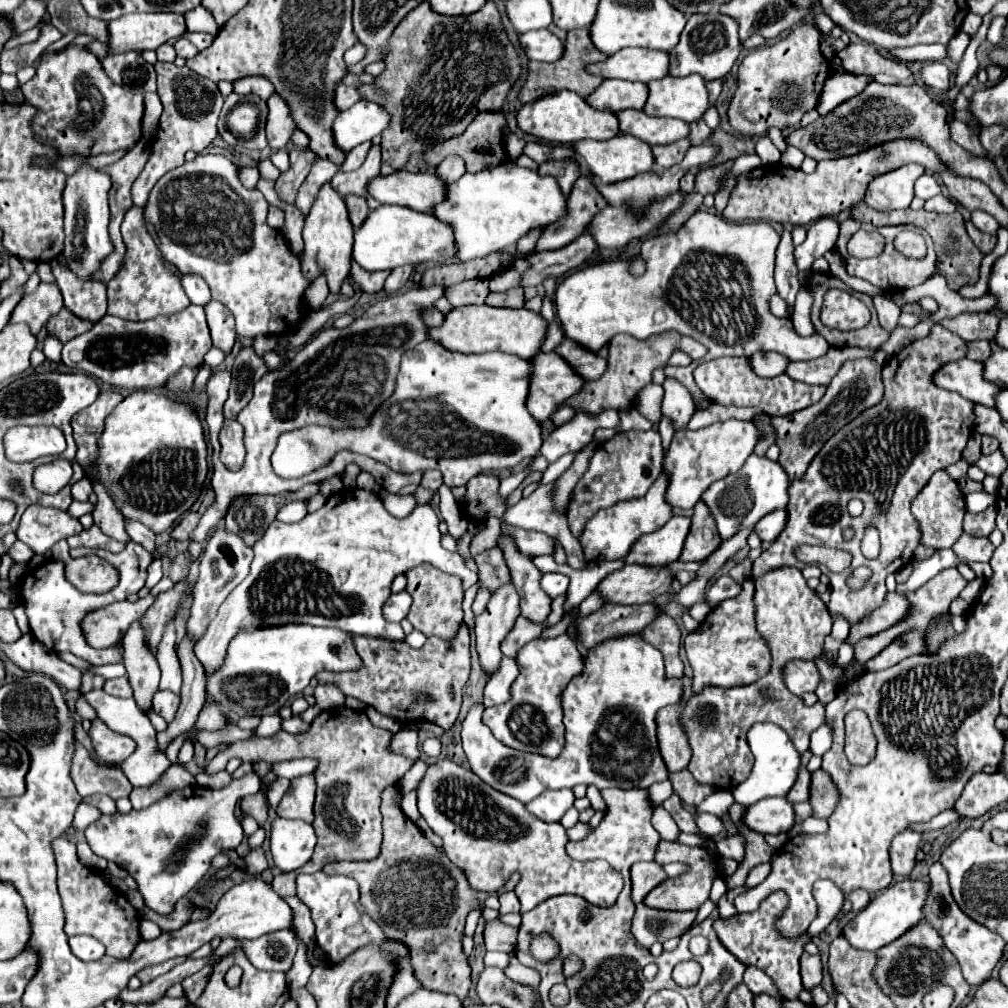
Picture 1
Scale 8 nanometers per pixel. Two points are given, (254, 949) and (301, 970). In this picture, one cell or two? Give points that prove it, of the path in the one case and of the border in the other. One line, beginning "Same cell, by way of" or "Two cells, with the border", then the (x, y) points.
Two cells, with the border (286, 973), (292, 968), (298, 950), (298, 941)

